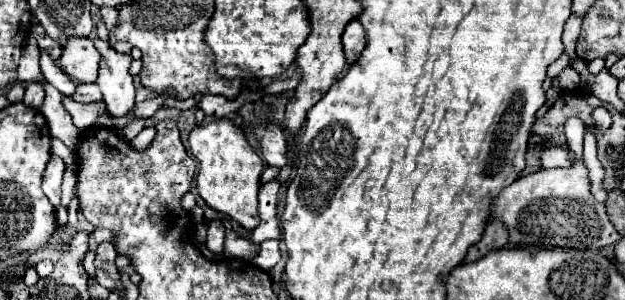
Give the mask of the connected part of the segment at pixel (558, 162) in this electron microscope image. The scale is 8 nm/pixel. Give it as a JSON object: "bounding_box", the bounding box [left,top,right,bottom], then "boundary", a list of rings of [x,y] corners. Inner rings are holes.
{"bounding_box":[541,148,571,168],"boundary":[[[549,148],[549,150],[543,150],[541,166],[543,168],[569,168],[571,166],[571,160],[567,156],[567,150]]]}

